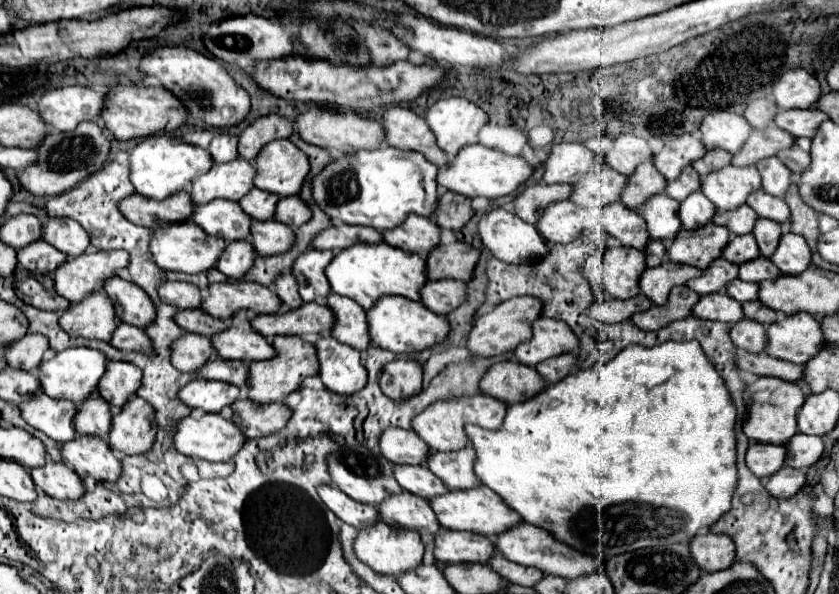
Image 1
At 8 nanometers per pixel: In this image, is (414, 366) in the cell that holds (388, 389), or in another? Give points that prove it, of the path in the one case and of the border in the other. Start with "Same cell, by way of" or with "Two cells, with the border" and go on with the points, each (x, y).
Same cell, by way of (397, 384), (404, 382)

